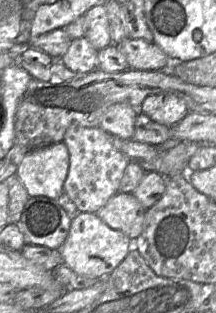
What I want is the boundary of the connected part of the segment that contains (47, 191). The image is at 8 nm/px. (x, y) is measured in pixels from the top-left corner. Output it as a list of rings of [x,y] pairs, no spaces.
[[[61,141],[29,150],[19,164],[16,176],[29,197],[57,199],[64,192],[68,170],[69,152]]]

